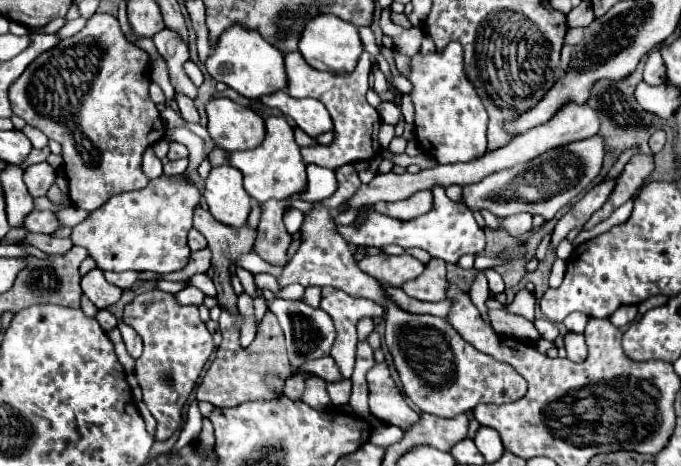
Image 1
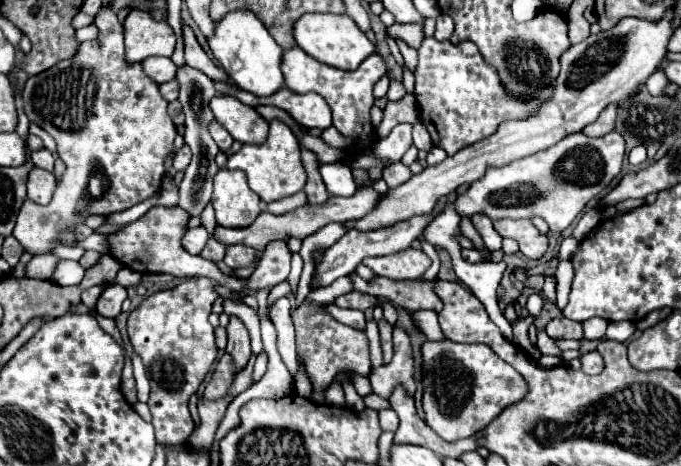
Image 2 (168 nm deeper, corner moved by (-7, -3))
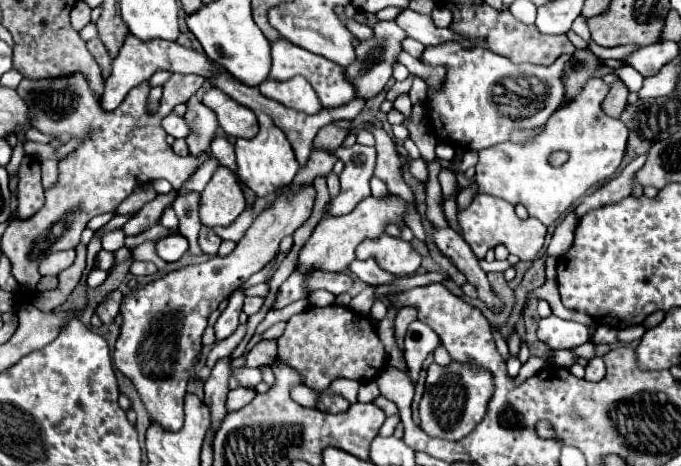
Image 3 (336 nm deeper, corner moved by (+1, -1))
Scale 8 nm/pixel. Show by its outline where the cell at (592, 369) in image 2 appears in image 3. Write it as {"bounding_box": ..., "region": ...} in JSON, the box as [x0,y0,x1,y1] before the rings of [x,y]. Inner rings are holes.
{"bounding_box":[585,357,605,381],"region":[[[601,357],[589,359],[589,365],[585,367],[585,379],[589,381],[601,381],[605,377],[605,363]]]}

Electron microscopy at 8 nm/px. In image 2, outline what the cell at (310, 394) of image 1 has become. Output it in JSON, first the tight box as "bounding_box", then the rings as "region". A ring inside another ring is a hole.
{"bounding_box":[293,307,371,392],"region":[[[299,307],[293,313],[293,323],[297,337],[297,353],[305,363],[307,373],[311,375],[313,391],[324,392],[341,371],[353,371],[363,377],[371,373],[369,339],[363,331],[343,325],[323,311],[311,311],[309,307]]]}

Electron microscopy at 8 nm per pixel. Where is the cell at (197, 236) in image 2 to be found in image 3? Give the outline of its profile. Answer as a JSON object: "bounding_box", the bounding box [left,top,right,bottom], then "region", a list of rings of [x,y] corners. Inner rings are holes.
{"bounding_box":[155,233,189,263],"region":[[[175,233],[175,235],[169,235],[169,237],[165,237],[165,239],[159,239],[155,249],[157,249],[157,255],[159,255],[163,261],[173,263],[173,261],[181,259],[181,255],[187,251],[187,247],[189,247],[189,241],[187,241],[183,235]]]}

